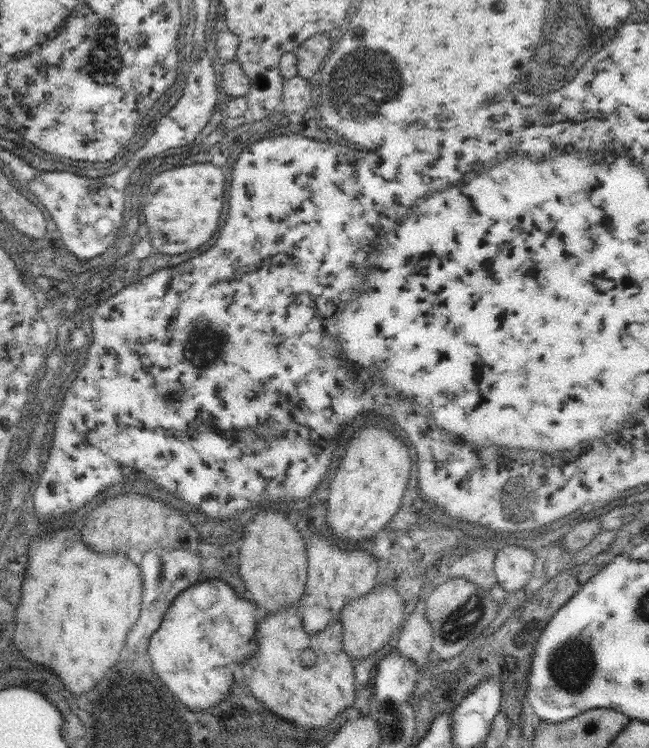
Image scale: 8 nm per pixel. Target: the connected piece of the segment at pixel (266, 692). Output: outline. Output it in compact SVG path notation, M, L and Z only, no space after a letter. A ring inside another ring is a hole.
M291 606L271 616L261 616L257 624L257 642L259 650L255 658L249 660L249 674L247 662L243 662L241 672L251 694L275 716L315 732L329 726L347 706L353 706L355 664L343 650L343 624L339 620L331 622L321 634L309 636L303 630L299 606ZM305 648L311 648L317 656L317 662L309 668L305 668L299 658Z

